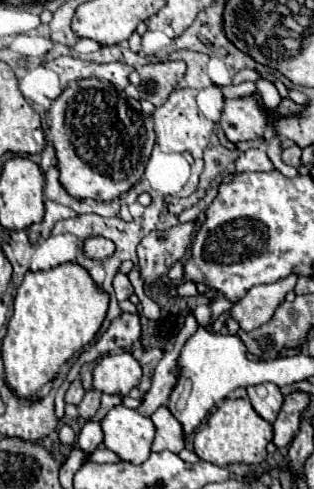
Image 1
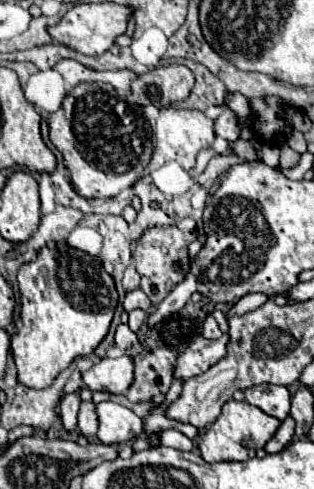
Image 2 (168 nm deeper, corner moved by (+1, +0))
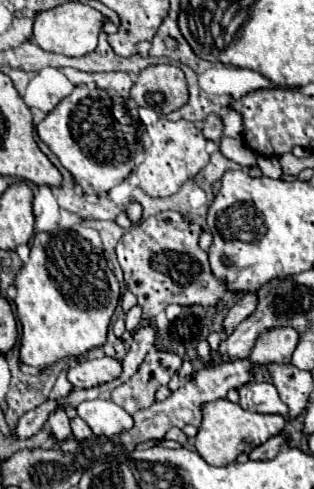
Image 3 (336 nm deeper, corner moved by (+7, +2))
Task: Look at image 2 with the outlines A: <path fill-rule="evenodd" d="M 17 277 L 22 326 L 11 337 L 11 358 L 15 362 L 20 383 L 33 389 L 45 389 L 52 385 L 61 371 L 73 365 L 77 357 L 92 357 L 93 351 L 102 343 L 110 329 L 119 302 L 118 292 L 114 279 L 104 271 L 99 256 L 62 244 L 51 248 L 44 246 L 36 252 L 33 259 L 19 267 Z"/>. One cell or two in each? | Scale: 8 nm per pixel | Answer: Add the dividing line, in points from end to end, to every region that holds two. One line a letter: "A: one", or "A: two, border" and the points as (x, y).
A: one

